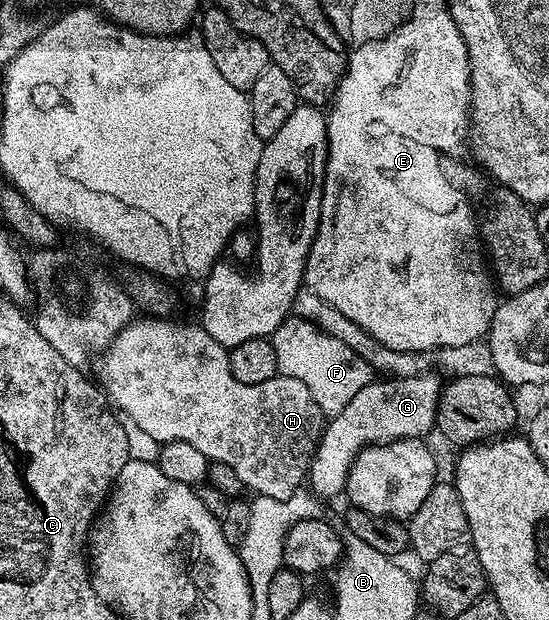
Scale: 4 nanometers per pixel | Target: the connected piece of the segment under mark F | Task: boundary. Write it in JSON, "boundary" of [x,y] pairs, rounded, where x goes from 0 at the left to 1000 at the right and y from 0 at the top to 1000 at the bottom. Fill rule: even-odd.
{"boundary":[[[525,508],[515,524],[490,547],[497,571],[505,574],[506,605],[556,616],[556,623],[563,623],[563,635],[570,635],[570,648],[577,648],[592,668],[608,668],[636,655],[650,629],[674,619],[679,611],[672,584],[665,584],[658,571],[636,565],[628,552],[592,539],[577,524],[565,523],[546,510]]]}

